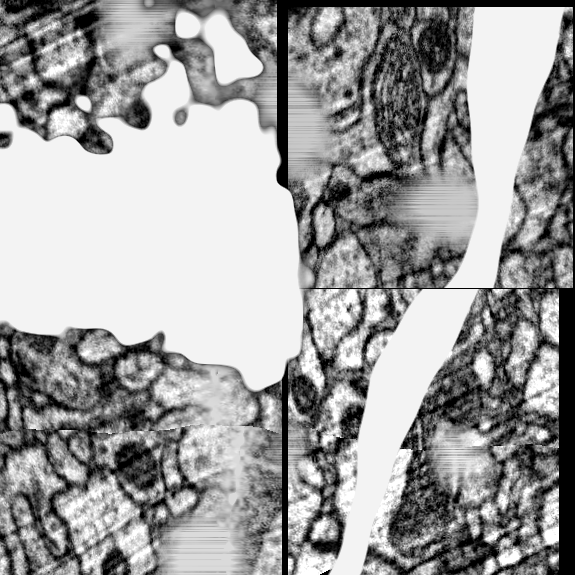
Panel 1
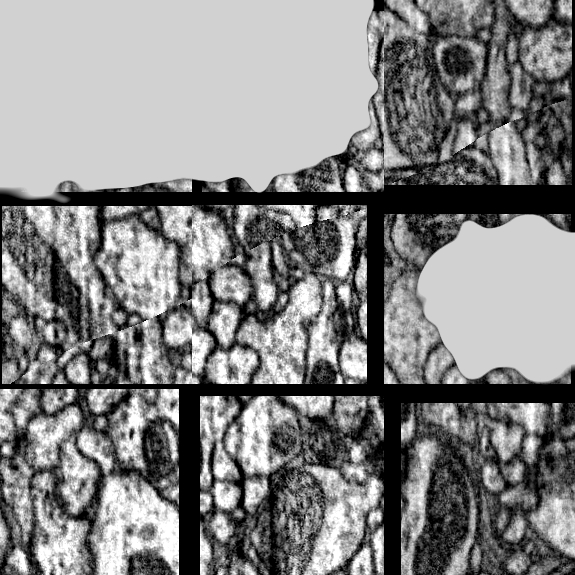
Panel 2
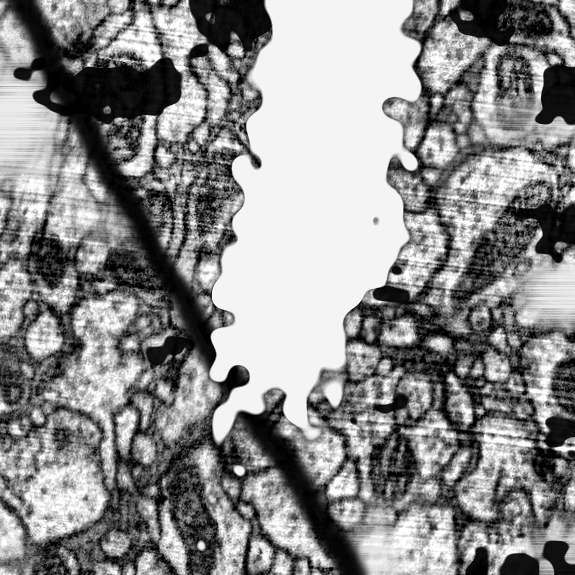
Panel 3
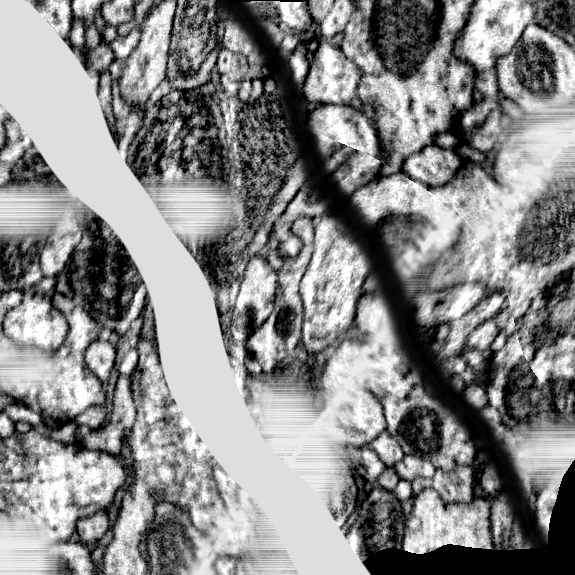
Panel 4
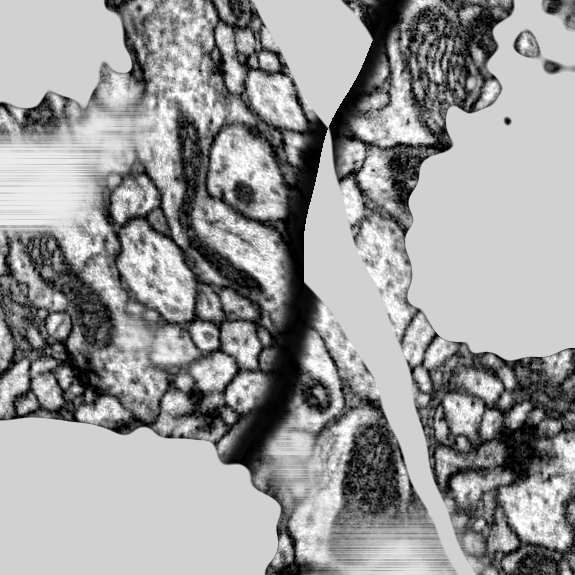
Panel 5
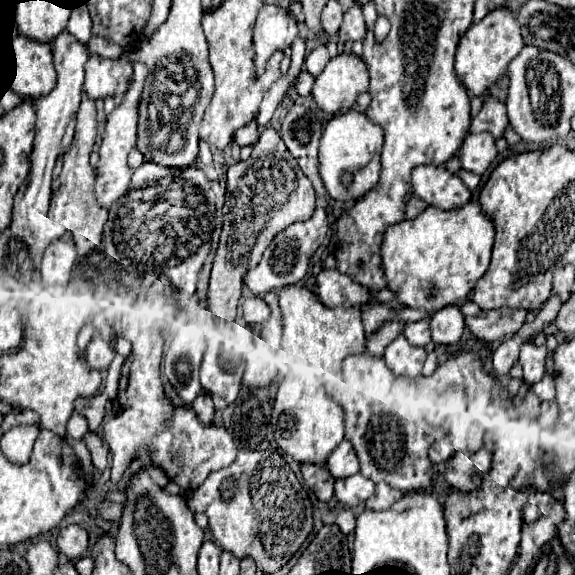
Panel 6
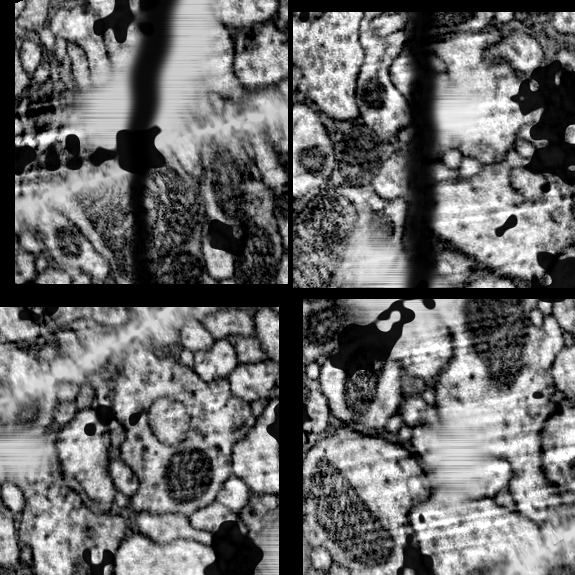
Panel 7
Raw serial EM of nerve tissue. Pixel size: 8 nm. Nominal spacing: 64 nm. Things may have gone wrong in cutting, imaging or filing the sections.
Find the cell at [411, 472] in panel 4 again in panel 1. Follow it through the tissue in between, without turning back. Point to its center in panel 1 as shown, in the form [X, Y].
[180, 501]

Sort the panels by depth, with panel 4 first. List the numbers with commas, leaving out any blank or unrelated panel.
4, 7, 6, 3, 2, 5, 1

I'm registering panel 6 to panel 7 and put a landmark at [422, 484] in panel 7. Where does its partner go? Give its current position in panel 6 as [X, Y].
[486, 193]

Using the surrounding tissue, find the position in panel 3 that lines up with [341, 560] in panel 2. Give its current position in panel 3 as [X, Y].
[285, 542]

